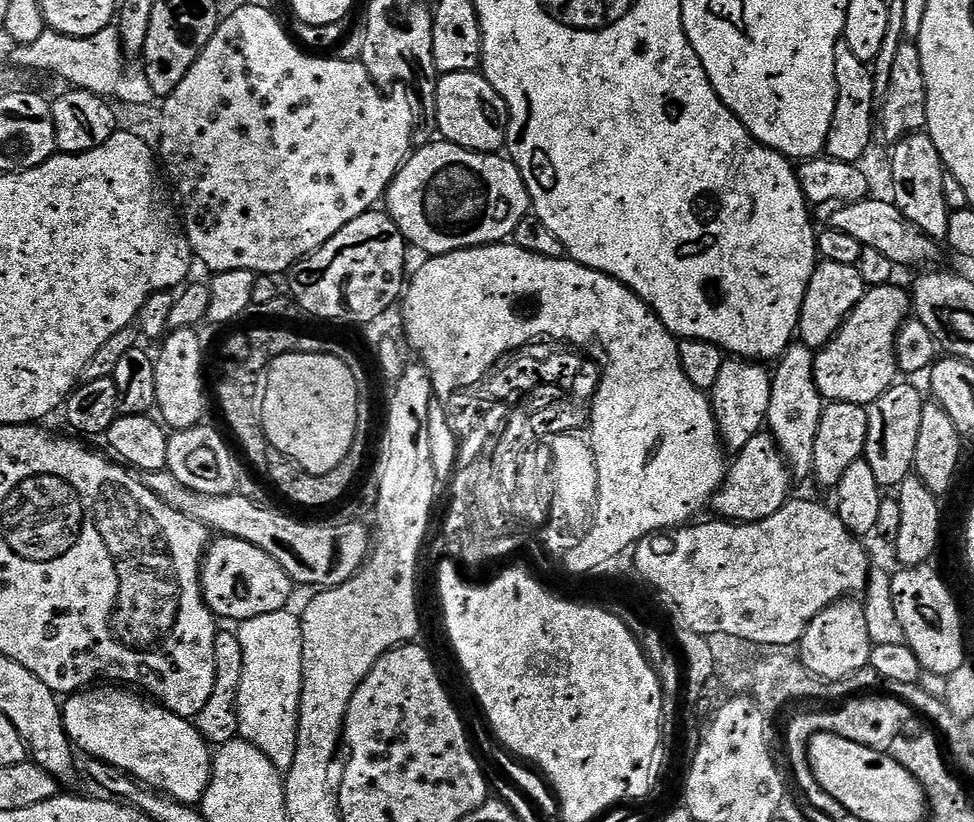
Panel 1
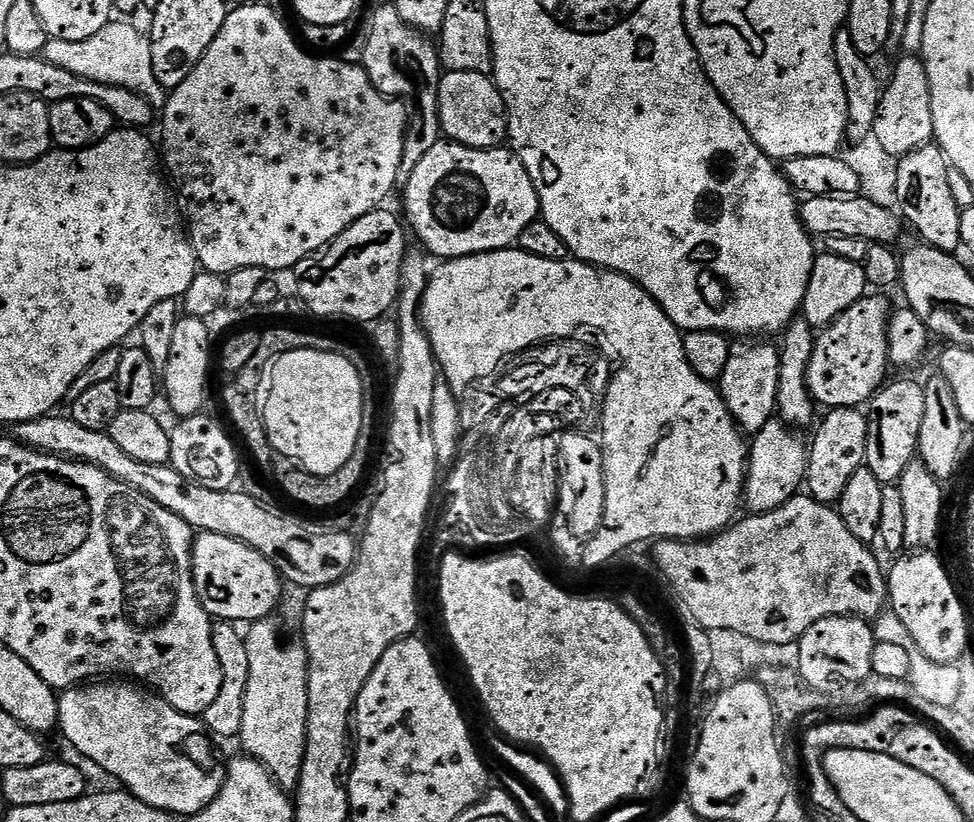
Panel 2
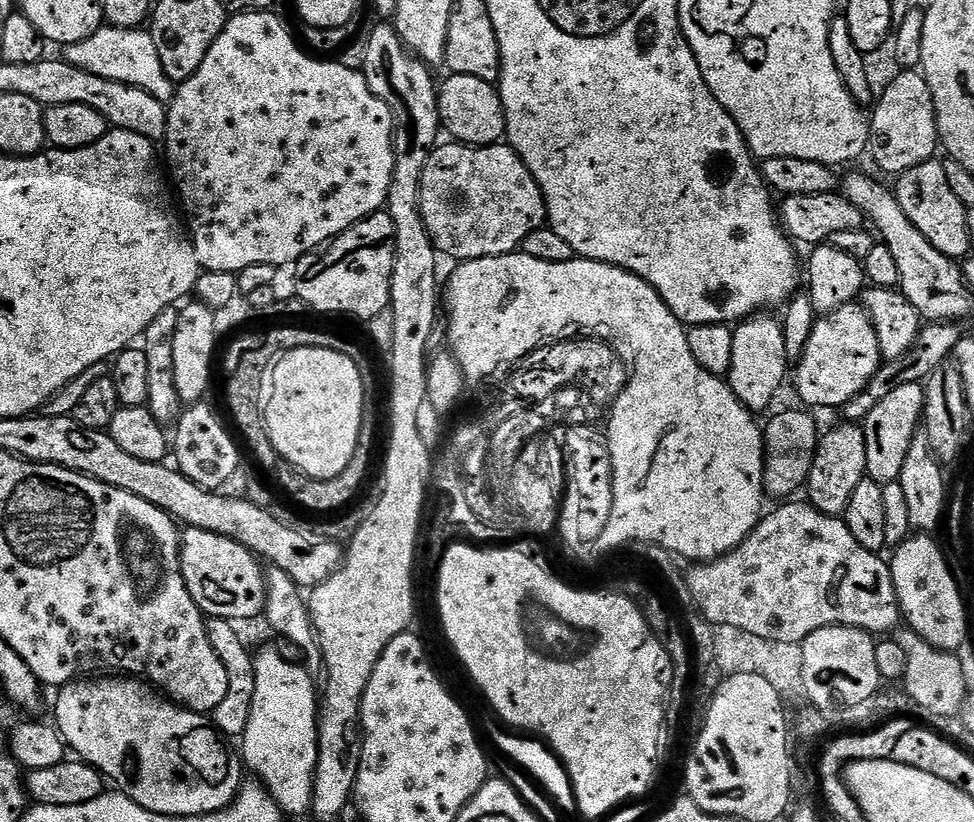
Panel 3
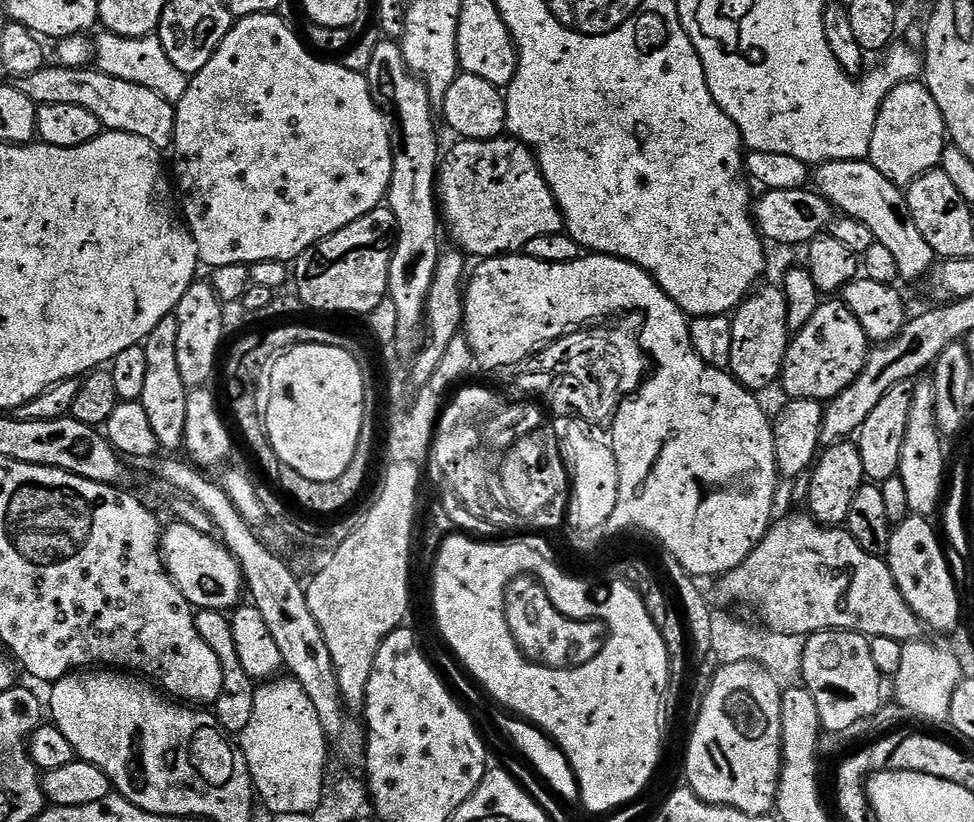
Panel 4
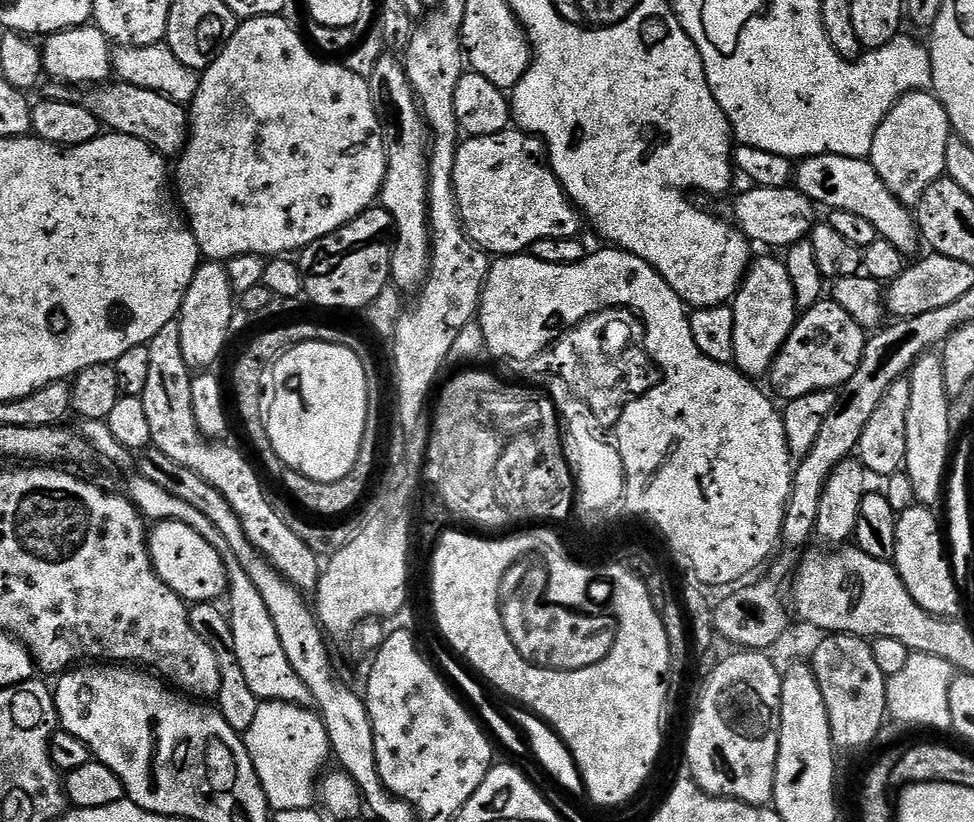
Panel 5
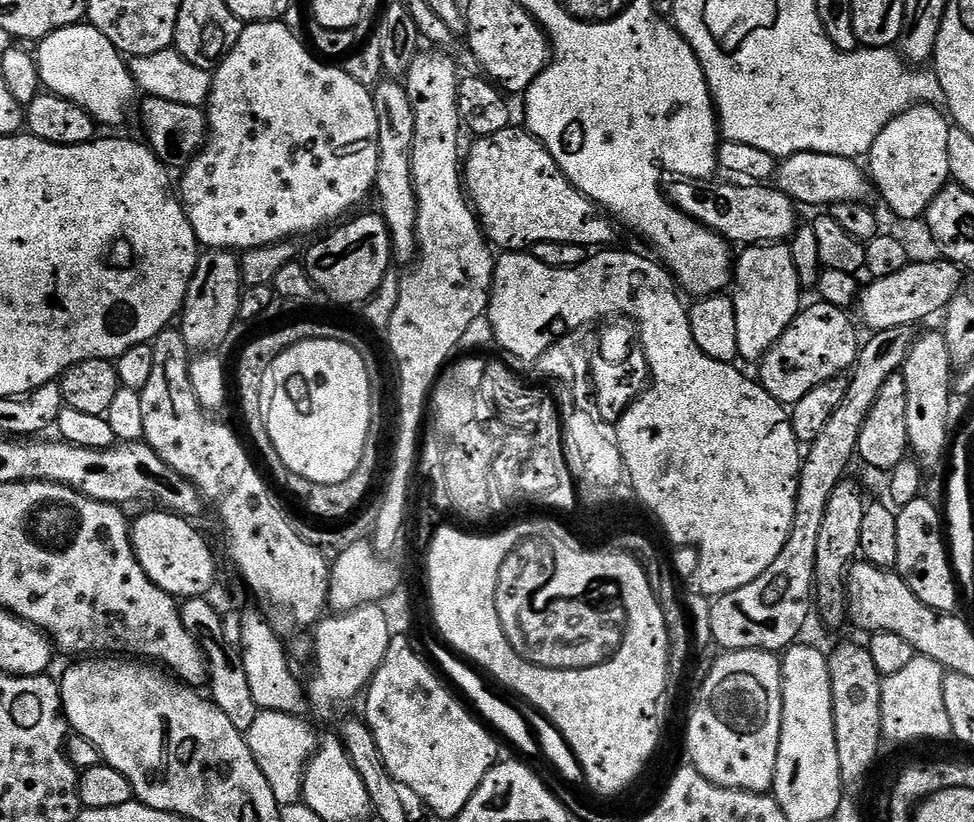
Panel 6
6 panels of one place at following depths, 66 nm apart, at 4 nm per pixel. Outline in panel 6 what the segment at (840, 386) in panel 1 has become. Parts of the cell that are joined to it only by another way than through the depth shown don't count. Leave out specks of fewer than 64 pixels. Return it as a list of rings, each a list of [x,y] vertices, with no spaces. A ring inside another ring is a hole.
[[[815,303],[809,308],[807,305],[796,315],[786,334],[774,342],[772,349],[758,364],[758,383],[778,403],[785,406],[794,405],[806,398],[814,386],[843,377],[855,365],[856,357],[860,354],[862,340],[856,337],[857,325],[854,320],[852,325],[849,313],[838,306]]]

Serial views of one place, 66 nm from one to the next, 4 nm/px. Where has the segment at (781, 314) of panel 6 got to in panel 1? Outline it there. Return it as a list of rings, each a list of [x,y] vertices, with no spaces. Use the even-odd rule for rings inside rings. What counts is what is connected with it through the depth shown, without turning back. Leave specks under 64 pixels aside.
[[[743,358],[725,359],[718,382],[714,382],[710,393],[712,413],[716,419],[716,429],[729,453],[739,454],[759,432],[765,431],[770,410],[770,390],[772,372],[763,363]]]

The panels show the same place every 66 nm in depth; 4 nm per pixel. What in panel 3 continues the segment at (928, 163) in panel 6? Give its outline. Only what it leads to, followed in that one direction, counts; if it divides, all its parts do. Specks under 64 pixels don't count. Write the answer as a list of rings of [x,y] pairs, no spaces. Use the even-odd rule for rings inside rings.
[[[900,70],[896,73],[898,73],[897,76],[885,86],[884,93],[881,96],[879,93],[870,112],[870,156],[876,159],[876,164],[882,171],[893,172],[893,174],[905,172],[922,162],[933,159],[937,155],[936,144],[938,148],[941,143],[934,102],[923,71]]]

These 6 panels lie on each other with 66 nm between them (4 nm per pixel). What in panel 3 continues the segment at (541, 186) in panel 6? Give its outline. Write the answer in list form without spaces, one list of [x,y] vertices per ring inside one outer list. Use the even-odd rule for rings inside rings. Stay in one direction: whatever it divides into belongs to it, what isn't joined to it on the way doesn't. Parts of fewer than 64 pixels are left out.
[[[459,142],[447,143],[441,143],[439,146],[433,148],[430,158],[426,162],[426,170],[422,174],[422,182],[420,183],[420,213],[437,253],[444,255],[445,252],[446,255],[453,256],[453,261],[456,262],[477,260],[478,258],[486,258],[487,256],[505,256],[507,252],[514,252],[519,249],[520,243],[524,241],[526,234],[530,234],[530,230],[538,230],[545,227],[548,218],[548,207],[544,201],[542,190],[538,186],[538,182],[530,174],[526,162],[513,148],[504,142],[489,144],[487,146],[473,146]]]

